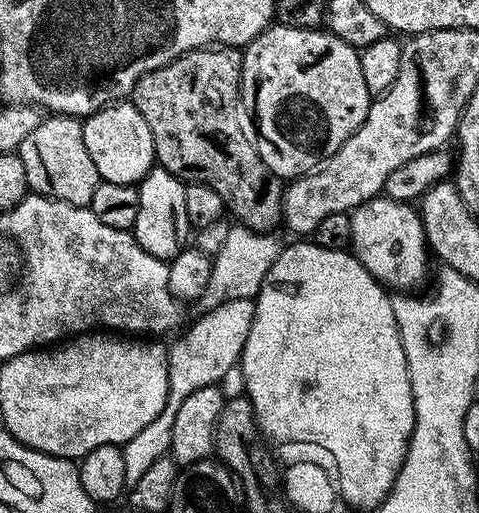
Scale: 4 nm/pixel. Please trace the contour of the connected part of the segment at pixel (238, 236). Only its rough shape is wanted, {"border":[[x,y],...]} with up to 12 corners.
{"border":[[230,226],[198,316],[256,298],[282,251],[274,234]]}

